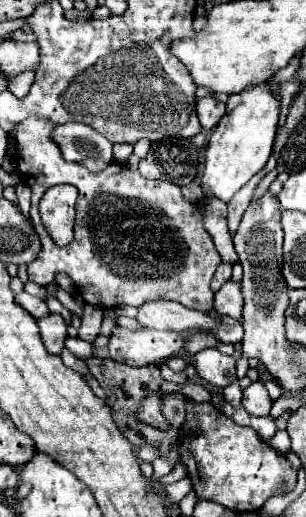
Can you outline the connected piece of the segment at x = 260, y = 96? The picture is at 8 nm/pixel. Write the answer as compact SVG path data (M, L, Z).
M268 81L248 87L238 95L230 95L226 115L210 135L206 149L206 169L202 177L202 183L206 183L220 201L228 203L236 191L240 191L260 169L264 169L272 151L278 117L280 99Z

